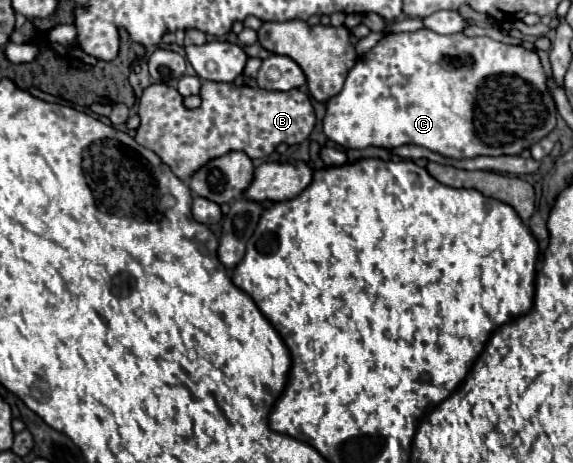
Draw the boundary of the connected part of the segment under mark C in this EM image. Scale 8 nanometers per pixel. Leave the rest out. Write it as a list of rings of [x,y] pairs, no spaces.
[[[419,29],[419,31],[413,31],[413,33],[387,35],[371,51],[367,51],[365,55],[359,57],[355,67],[349,71],[341,93],[327,101],[327,113],[325,113],[325,119],[323,119],[323,131],[325,131],[325,135],[331,141],[339,143],[345,149],[365,149],[369,145],[387,147],[387,149],[401,147],[401,145],[421,145],[421,147],[425,147],[429,151],[435,151],[435,153],[439,153],[443,157],[459,161],[459,159],[471,159],[471,157],[479,157],[479,155],[487,155],[487,157],[521,155],[523,149],[529,149],[533,143],[537,143],[539,139],[547,137],[553,131],[555,119],[557,119],[555,101],[551,97],[551,91],[547,87],[547,75],[545,75],[545,71],[543,71],[535,51],[525,49],[525,47],[505,45],[505,43],[493,41],[491,37],[467,37],[463,33],[439,35],[439,33],[433,33],[429,29]]]

